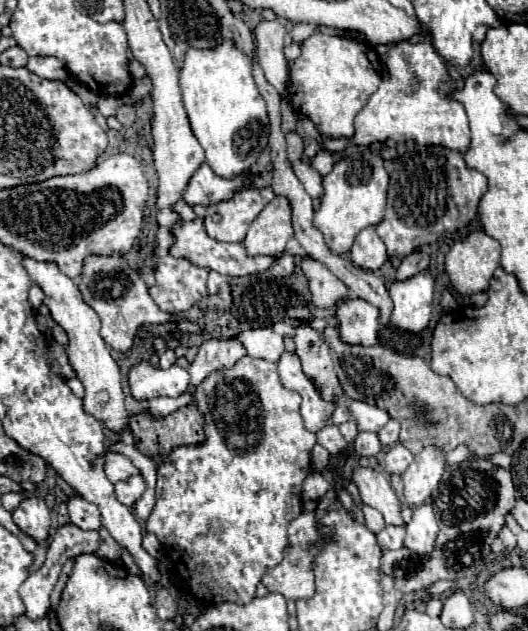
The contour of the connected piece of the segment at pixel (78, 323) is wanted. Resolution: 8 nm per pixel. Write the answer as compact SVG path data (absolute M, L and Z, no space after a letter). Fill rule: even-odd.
M18 254L18 256L22 258L22 266L24 266L24 270L28 272L30 280L36 282L36 284L42 288L42 292L44 292L44 304L50 308L50 314L52 314L54 322L60 324L60 326L66 330L66 334L68 334L68 340L70 340L70 344L68 344L68 358L70 358L72 368L76 370L76 376L82 380L82 384L84 384L84 388L86 388L86 396L84 396L84 408L86 408L86 412L90 412L90 414L94 414L94 418L102 420L106 428L116 430L116 432L122 432L124 428L128 428L128 412L126 412L126 408L124 408L122 378L120 378L118 364L114 362L114 358L110 356L110 352L108 352L102 336L98 334L98 332L100 332L100 318L98 318L98 314L94 312L92 306L88 306L88 304L84 302L78 286L72 282L72 278L68 278L66 274L60 272L60 268L58 268L56 262L40 262L40 260L22 256L22 254Z

